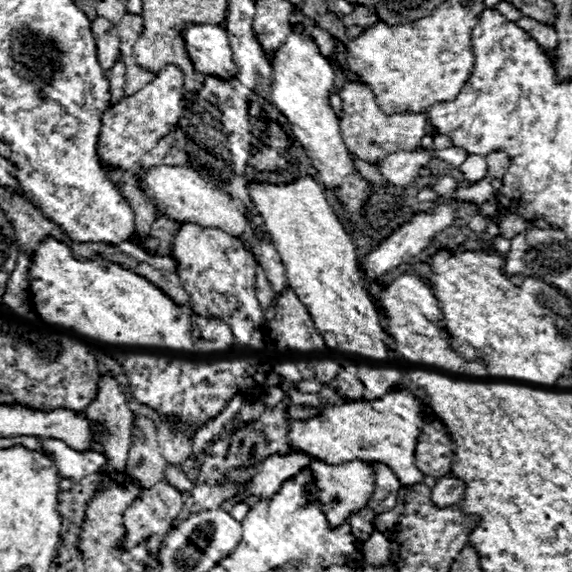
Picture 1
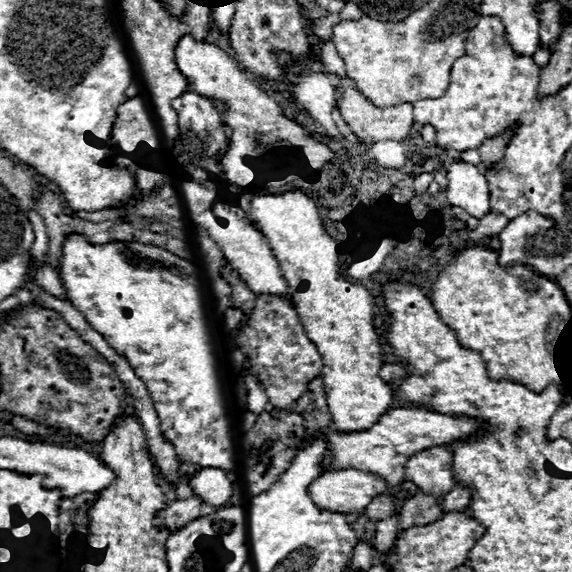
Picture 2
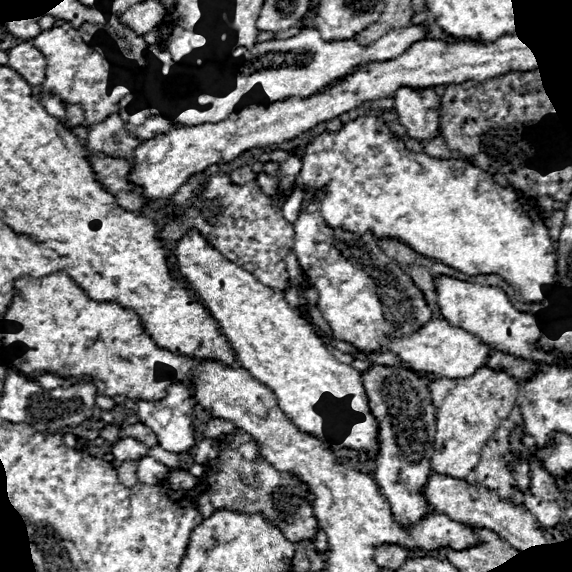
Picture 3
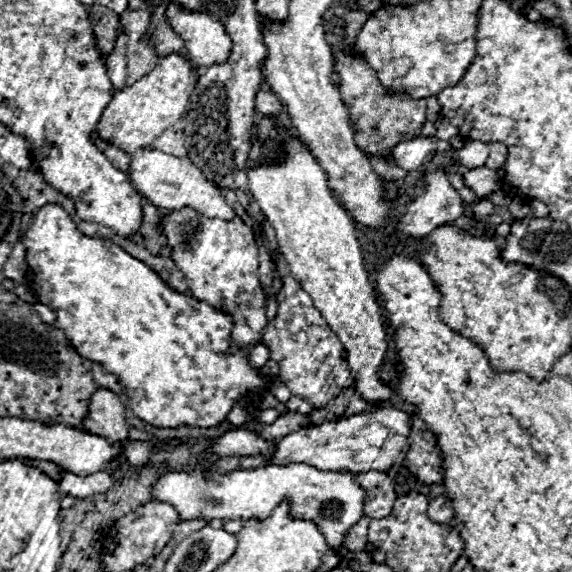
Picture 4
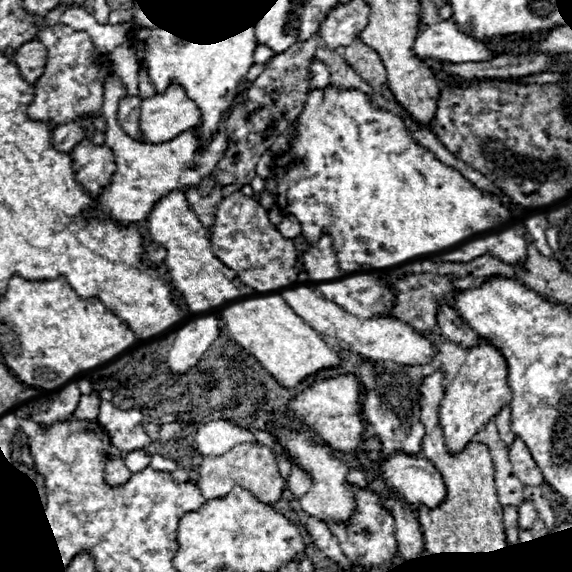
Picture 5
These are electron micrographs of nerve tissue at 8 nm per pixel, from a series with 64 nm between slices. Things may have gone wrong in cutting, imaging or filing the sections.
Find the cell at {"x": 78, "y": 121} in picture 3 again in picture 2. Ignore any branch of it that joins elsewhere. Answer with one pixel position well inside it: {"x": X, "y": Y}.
{"x": 457, "y": 500}

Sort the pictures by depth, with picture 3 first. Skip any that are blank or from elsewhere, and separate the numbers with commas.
3, 4, 1, 5, 2

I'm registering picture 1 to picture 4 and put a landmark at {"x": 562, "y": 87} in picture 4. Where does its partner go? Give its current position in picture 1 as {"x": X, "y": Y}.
{"x": 561, "y": 97}

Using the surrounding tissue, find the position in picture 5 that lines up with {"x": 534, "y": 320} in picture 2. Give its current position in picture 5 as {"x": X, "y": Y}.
{"x": 34, "y": 343}

